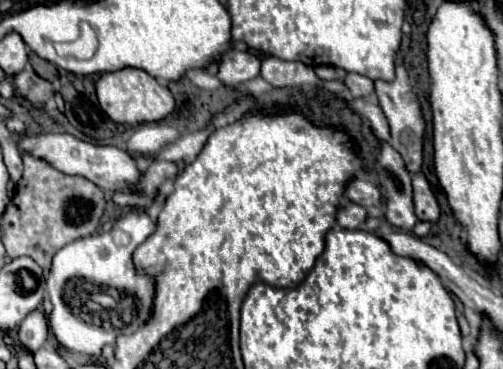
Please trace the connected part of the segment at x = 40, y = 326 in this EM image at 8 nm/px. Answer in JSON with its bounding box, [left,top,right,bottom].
[19,311,49,353]

